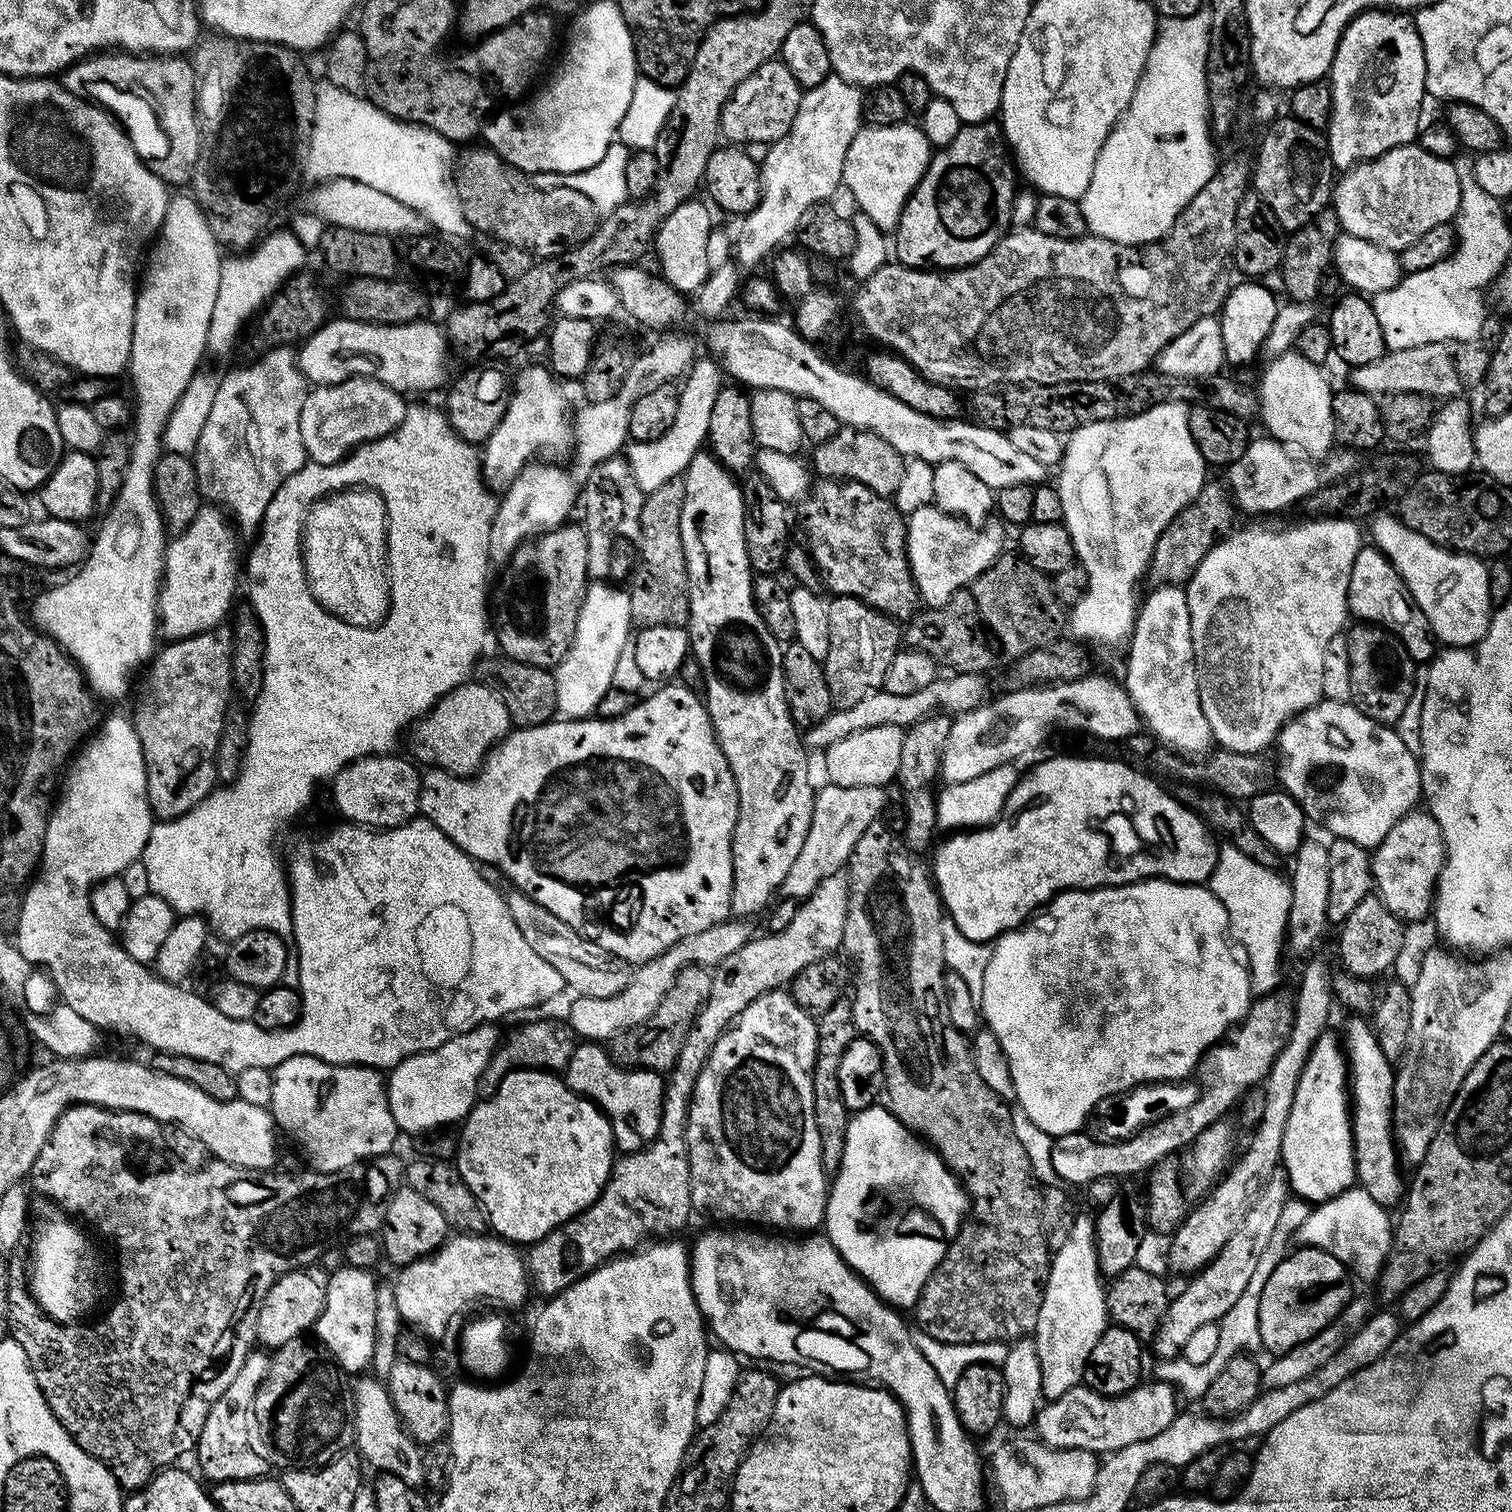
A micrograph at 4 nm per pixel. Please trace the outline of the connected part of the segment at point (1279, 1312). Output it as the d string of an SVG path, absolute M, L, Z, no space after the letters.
M1303 1246L1297 1247L1295 1250L1296 1253L1293 1251L1291 1254L1285 1255L1274 1270L1274 1274L1270 1274L1270 1282L1266 1282L1266 1286L1262 1290L1262 1302L1258 1306L1260 1343L1265 1349L1269 1348L1272 1354L1288 1352L1294 1346L1298 1346L1314 1334L1318 1334L1340 1315L1341 1310L1354 1295L1353 1281L1350 1279L1348 1269L1342 1262L1338 1262L1338 1258L1334 1258L1332 1252Z

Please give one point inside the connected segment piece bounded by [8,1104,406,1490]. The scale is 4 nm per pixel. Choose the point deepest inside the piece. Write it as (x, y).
(198, 1248)

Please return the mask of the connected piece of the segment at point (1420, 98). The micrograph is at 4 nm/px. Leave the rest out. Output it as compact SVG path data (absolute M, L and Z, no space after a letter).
M1400 10L1361 12L1344 27L1330 69L1332 113L1326 139L1328 153L1337 169L1347 170L1365 160L1373 160L1404 144L1413 143L1422 127L1420 107L1426 101L1426 58L1415 19Z

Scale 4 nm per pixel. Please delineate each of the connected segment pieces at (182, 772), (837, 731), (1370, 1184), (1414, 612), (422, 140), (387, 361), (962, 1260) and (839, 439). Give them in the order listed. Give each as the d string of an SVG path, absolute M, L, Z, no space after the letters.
M228 626L211 628L208 632L187 636L184 640L173 640L165 645L147 665L148 677L140 688L136 709L130 712L146 766L148 804L152 807L153 817L160 822L185 816L217 787L216 751L224 715L230 707L228 692L230 696L232 688L232 630Z
M957 672L944 675L941 675L934 682L930 682L930 686L925 686L923 690L916 691L915 694L890 694L881 690L862 698L862 702L858 702L855 706L835 709L825 720L811 725L807 729L807 747L826 750L834 742L838 742L850 734L858 734L858 730L870 730L874 726L898 726L906 730L924 716L939 712L959 714L974 710L989 699L989 677L987 675L978 672Z
M1352 1018L1348 1024L1348 1044L1346 1043L1346 1063L1350 1069L1350 1096L1354 1101L1352 1117L1352 1145L1356 1151L1356 1167L1359 1187L1374 1198L1374 1202L1385 1206L1399 1205L1406 1195L1406 1176L1400 1173L1401 1157L1398 1155L1398 1144L1394 1139L1394 1099L1392 1091L1396 1082L1394 1064L1387 1060L1379 1046L1379 1038L1373 1025L1364 1018Z
M1361 546L1354 558L1354 566L1350 566L1348 611L1356 616L1357 621L1377 624L1394 633L1417 665L1427 665L1437 655L1438 641L1426 614L1422 614L1420 607L1413 602L1412 592L1402 582L1398 570L1394 570L1386 554L1375 546Z
M324 82L316 90L316 122L308 147L306 172L320 182L357 180L398 198L429 225L464 240L473 229L460 205L454 183L454 144L433 129L405 122L374 106L363 95Z
M332 318L298 348L298 367L309 385L337 384L352 376L373 376L395 392L432 392L449 383L448 337L436 324L367 324Z
M873 822L866 826L862 838L854 846L850 854L846 871L848 874L848 909L846 910L846 930L844 931L843 951L848 951L847 959L854 965L854 991L850 996L854 1022L857 1033L861 1037L873 1040L884 1059L884 1096L886 1107L893 1112L911 1132L915 1132L921 1140L925 1141L929 1148L934 1149L944 1160L956 1179L964 1185L970 1201L970 1211L963 1224L960 1225L960 1233L955 1236L948 1246L948 1252L942 1258L942 1262L928 1275L928 1281L924 1283L924 1289L916 1300L914 1315L916 1324L926 1334L942 1343L972 1344L972 1343L994 1343L996 1341L1015 1342L1021 1338L1028 1338L1036 1331L1038 1322L1038 1310L1042 1310L1042 1298L1044 1297L1044 1283L1048 1280L1048 1269L1050 1267L1050 1245L1046 1239L1044 1225L1040 1223L1040 1192L1038 1181L1033 1176L1030 1158L1022 1143L1015 1136L1012 1125L1012 1108L1004 1101L978 1074L978 1066L973 1056L973 1045L965 1033L958 1031L953 1026L948 1013L948 995L944 985L946 965L944 963L944 925L946 913L940 903L940 893L930 875L929 869L919 864L917 853L913 852L899 835L896 836L880 822Z
M842 426L834 438L826 438L826 442L815 445L811 449L811 467L819 477L826 480L838 480L866 486L874 494L892 498L902 483L905 470L905 457L901 456L890 442L886 442L878 434L867 432L861 428Z

